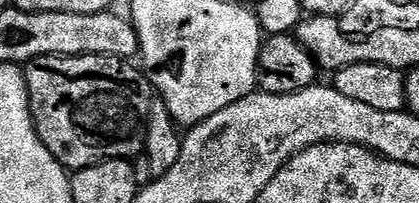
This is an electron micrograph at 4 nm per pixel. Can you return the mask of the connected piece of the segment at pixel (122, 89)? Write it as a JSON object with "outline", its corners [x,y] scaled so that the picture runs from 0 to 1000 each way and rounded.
{"outline":[[[126,266],[60,310],[81,626],[115,749],[160,842],[196,837],[255,778],[310,788],[317,759],[341,754],[363,429],[356,379],[320,315],[296,286],[208,266],[160,286]]]}

